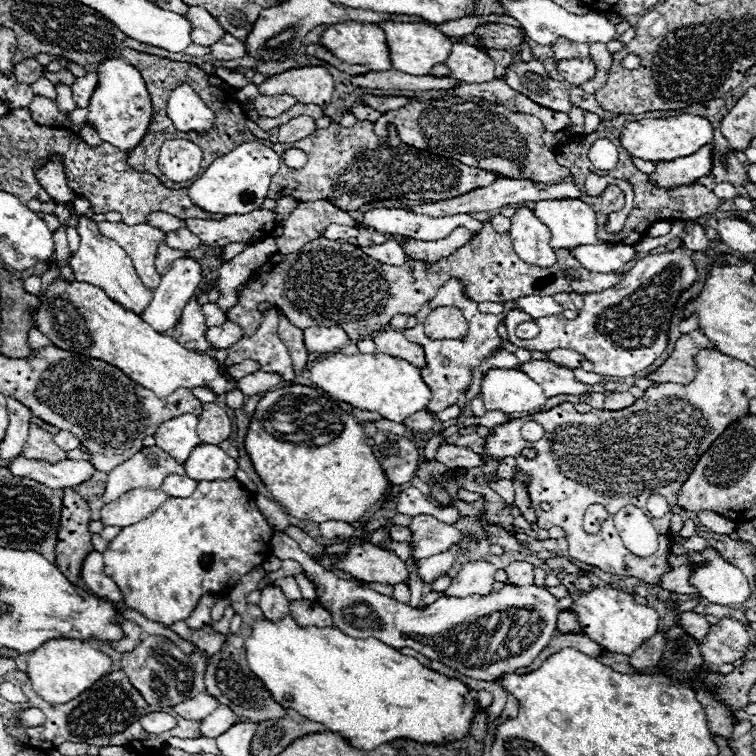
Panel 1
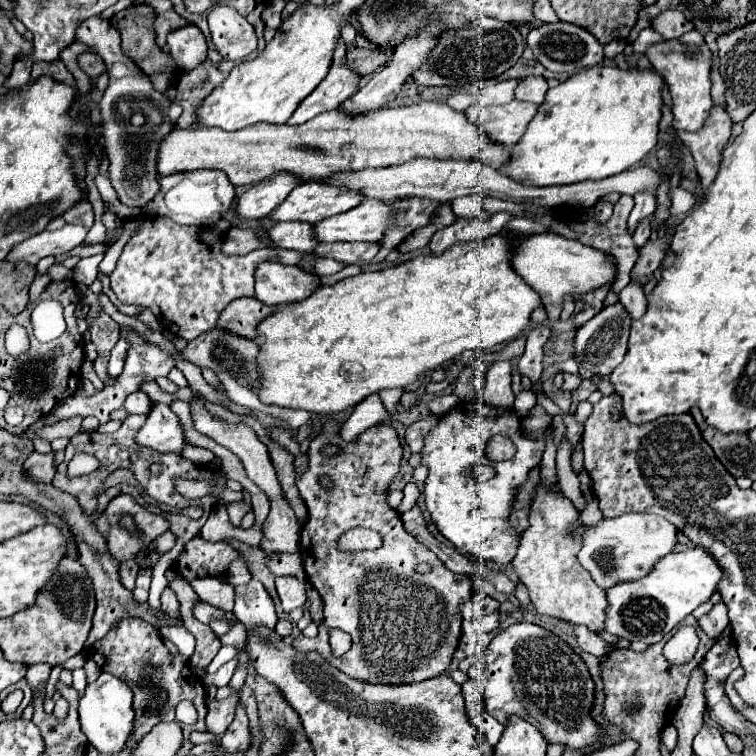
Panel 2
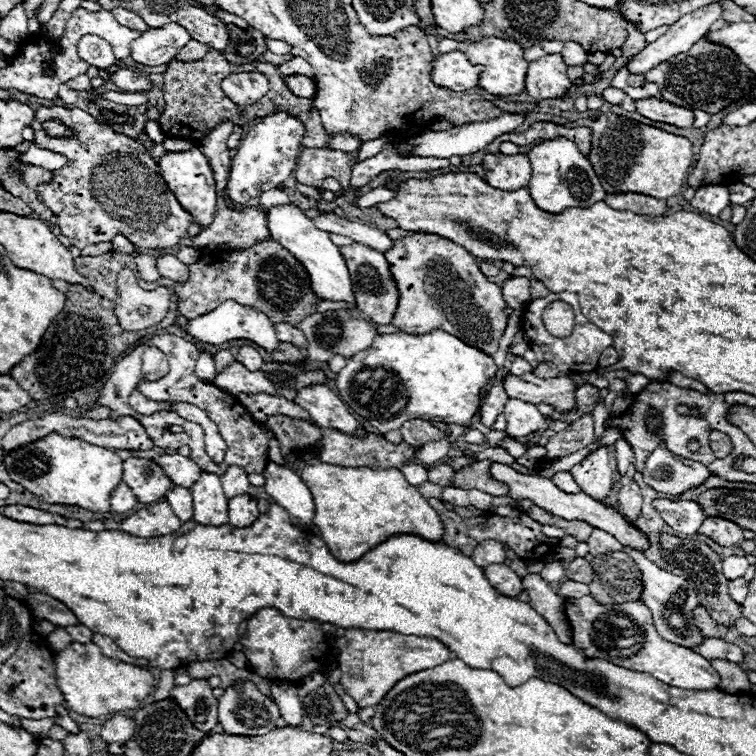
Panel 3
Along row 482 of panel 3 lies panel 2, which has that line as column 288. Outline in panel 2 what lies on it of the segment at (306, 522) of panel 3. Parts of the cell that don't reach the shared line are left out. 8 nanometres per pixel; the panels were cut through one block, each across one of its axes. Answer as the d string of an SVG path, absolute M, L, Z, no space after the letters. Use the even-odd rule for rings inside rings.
M262 262L256 272L256 298L268 306L300 302L316 288L320 288L320 278L298 266Z

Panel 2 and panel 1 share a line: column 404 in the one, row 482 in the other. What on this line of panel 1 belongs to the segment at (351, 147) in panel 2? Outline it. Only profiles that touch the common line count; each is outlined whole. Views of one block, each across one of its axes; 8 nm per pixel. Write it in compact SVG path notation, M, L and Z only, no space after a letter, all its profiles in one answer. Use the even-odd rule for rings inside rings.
M158 446L142 448L128 462L108 472L104 502L112 502L134 488L160 488L168 474L184 474L184 466Z

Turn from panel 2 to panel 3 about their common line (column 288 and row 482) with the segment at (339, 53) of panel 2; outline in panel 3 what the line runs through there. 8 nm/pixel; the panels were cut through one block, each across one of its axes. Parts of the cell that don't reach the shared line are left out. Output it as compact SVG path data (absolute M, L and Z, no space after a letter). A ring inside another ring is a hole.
M120 482L114 490L112 490L112 496L110 496L110 510L114 512L128 512L130 508L136 506L136 496L132 494L132 490Z

